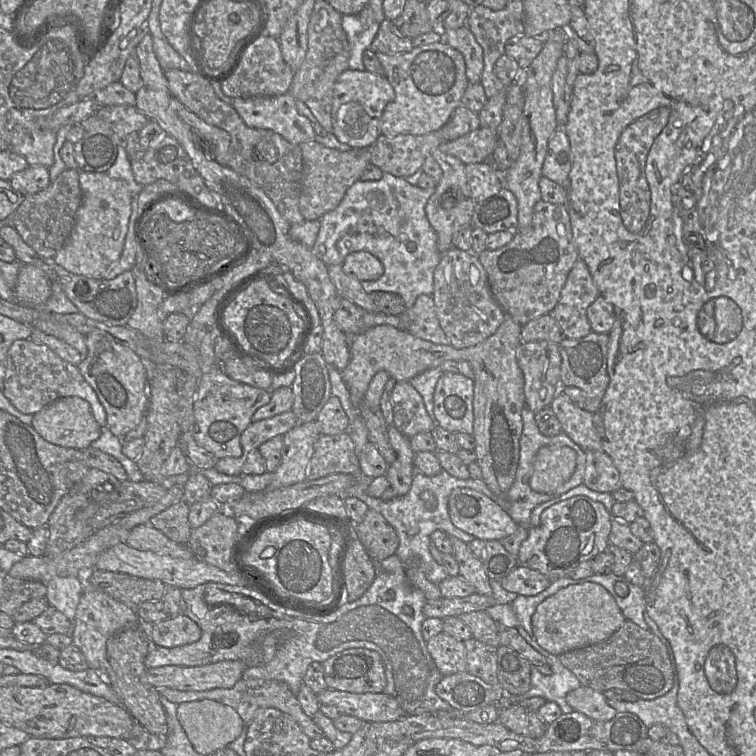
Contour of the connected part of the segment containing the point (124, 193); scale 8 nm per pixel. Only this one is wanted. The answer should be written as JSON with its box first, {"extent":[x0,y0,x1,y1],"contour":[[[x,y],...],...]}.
{"extent":[53,171,132,279],"contour":[[[79,171],[79,184],[82,201],[75,215],[73,229],[53,259],[71,273],[103,279],[103,275],[122,254],[132,195],[125,181],[111,178],[106,172]]]}

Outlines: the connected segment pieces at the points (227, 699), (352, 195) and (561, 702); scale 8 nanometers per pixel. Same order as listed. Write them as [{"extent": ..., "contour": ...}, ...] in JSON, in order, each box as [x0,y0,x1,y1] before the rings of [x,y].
[{"extent":[158,678,324,740],"contour":[[[241,678],[232,688],[216,688],[204,691],[179,691],[170,688],[161,688],[158,690],[161,696],[164,696],[175,704],[209,699],[228,705],[237,711],[245,725],[250,724],[255,712],[259,708],[276,708],[289,714],[300,725],[310,740],[324,737],[322,730],[316,725],[314,720],[302,710],[297,696],[290,690],[286,683],[281,681]]]},{"extent":[312,173,441,309],"contour":[[[383,173],[378,181],[356,181],[346,192],[338,207],[324,214],[312,251],[326,266],[342,265],[345,257],[353,252],[367,251],[380,260],[384,267],[383,275],[374,281],[361,281],[366,293],[375,291],[391,292],[401,296],[406,309],[410,309],[419,295],[432,296],[434,271],[441,260],[437,249],[437,234],[429,223],[425,205],[435,188],[422,189],[409,184],[405,178]]]},{"extent":[502,626,581,714],"contour":[[[522,626],[516,629],[529,645],[544,656],[546,664],[551,668],[552,673],[551,675],[543,675],[538,671],[537,666],[532,666],[530,689],[519,696],[513,696],[504,692],[502,704],[520,703],[528,698],[542,697],[546,702],[557,703],[563,714],[573,712],[572,707],[566,702],[566,695],[579,688],[581,686],[580,681],[570,670],[561,664],[558,656],[550,654],[541,648]]]}]

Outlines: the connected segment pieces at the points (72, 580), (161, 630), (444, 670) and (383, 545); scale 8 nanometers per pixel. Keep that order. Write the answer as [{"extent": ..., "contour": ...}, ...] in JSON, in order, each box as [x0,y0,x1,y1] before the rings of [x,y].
[{"extent":[46,576,84,622],"contour":[[[56,576],[46,583],[49,606],[62,612],[72,622],[84,591],[83,576]]]},{"extent":[147,613,201,648],"contour":[[[184,613],[147,626],[151,645],[173,648],[194,643],[201,638],[201,628]]]},{"extent":[426,631,467,676],"contour":[[[444,631],[426,642],[427,650],[443,676],[467,672],[464,642]]]},{"extent":[355,508,399,563],"contour":[[[369,508],[363,521],[355,528],[374,563],[396,554],[399,545],[397,533],[379,512]]]}]

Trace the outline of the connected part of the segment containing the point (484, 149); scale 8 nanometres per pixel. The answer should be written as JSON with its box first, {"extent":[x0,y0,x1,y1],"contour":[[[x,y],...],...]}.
{"extent":[439,127,498,165],"contour":[[[479,127],[458,139],[441,144],[439,149],[460,159],[466,165],[490,161],[498,142],[498,130]]]}

